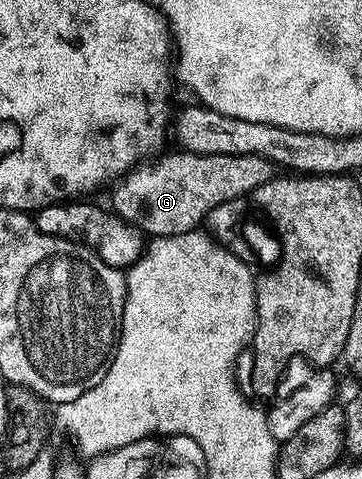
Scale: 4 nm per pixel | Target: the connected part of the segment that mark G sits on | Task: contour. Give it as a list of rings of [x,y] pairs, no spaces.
[[[181,150],[173,151],[168,153],[167,156],[159,155],[157,158],[147,159],[145,162],[131,168],[125,176],[121,177],[109,189],[109,191],[111,190],[110,204],[108,203],[109,211],[121,220],[127,220],[129,224],[135,224],[139,232],[150,238],[175,236],[176,234],[195,231],[210,215],[210,212],[216,210],[216,206],[220,206],[224,202],[249,197],[260,186],[264,186],[264,182],[274,179],[276,175],[275,165],[259,156],[192,154]]]

